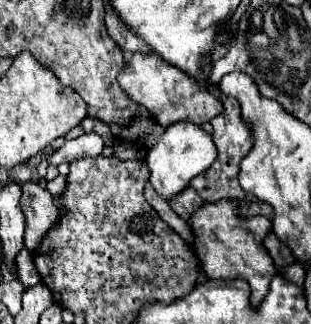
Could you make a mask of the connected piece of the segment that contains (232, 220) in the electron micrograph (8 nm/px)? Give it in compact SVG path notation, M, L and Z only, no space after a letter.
M236 201L208 203L202 209L198 209L198 213L194 213L194 217L190 219L190 225L196 235L196 249L202 261L205 277L208 277L208 280L244 279L248 281L252 289L250 305L258 307L264 301L266 293L270 291L272 277L278 275L270 253L264 249L264 237L272 233L272 221L260 215L250 219L238 219L236 211L238 211Z

